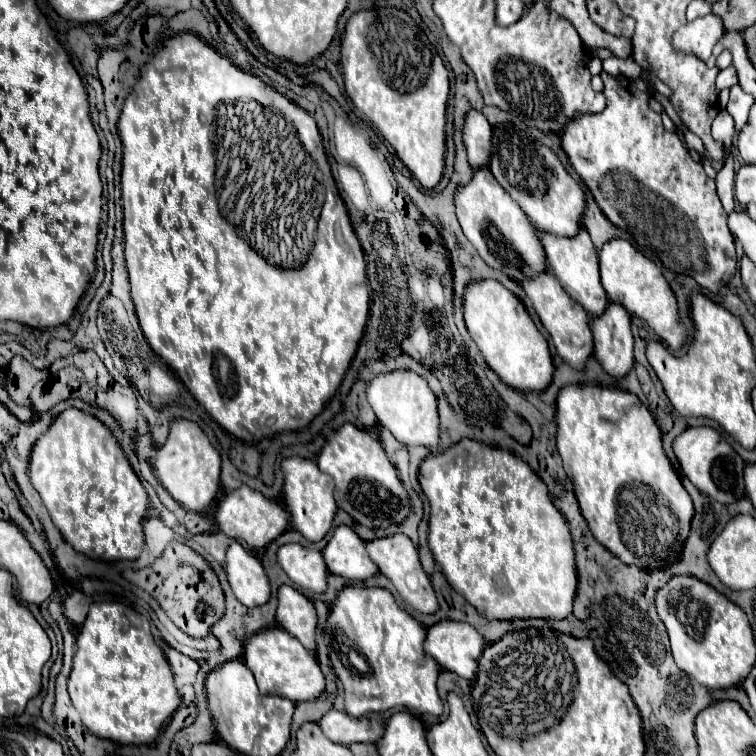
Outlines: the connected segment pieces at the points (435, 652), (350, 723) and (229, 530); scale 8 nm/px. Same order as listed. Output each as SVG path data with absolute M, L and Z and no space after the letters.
M443 620L431 626L425 640L425 652L429 652L441 668L467 680L475 678L483 648L485 640L471 624L453 620Z
M329 710L321 720L319 726L323 734L337 744L349 746L353 742L365 742L365 744L377 744L383 736L383 726L377 720L371 718L353 718L347 712Z
M241 486L239 490L233 490L221 498L221 502L217 504L215 520L219 524L219 530L225 536L229 536L233 540L241 540L253 550L261 550L287 530L289 512L283 506L279 506L277 502L265 498L261 492L255 492L247 486Z

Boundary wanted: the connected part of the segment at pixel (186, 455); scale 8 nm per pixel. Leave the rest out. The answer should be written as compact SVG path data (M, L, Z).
M173 420L171 432L165 446L155 450L153 468L159 482L169 490L183 508L191 508L193 512L205 512L215 500L221 490L219 474L221 474L221 456L209 444L203 430L191 420Z

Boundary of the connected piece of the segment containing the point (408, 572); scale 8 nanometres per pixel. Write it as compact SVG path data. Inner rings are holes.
M395 534L389 538L379 538L373 542L367 542L367 552L369 552L369 558L379 566L379 572L393 582L395 590L401 594L401 598L409 606L413 606L417 612L423 612L423 614L435 614L439 610L439 602L433 592L431 580L419 562L417 546L405 534Z

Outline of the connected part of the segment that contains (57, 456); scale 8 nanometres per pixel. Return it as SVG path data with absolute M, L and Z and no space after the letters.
M67 408L65 412L61 412L53 420L49 430L33 446L29 478L33 488L39 492L45 508L49 510L55 526L59 528L63 538L73 546L73 550L105 562L139 558L145 546L143 518L149 508L149 496L141 486L137 474L133 472L113 432L101 420L77 408Z

